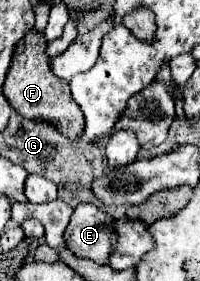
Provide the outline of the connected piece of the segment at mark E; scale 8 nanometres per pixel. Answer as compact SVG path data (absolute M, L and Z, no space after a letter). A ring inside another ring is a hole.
M79 204L65 232L67 248L81 258L89 258L99 264L107 264L111 244L115 236L111 234L113 218L93 204Z

